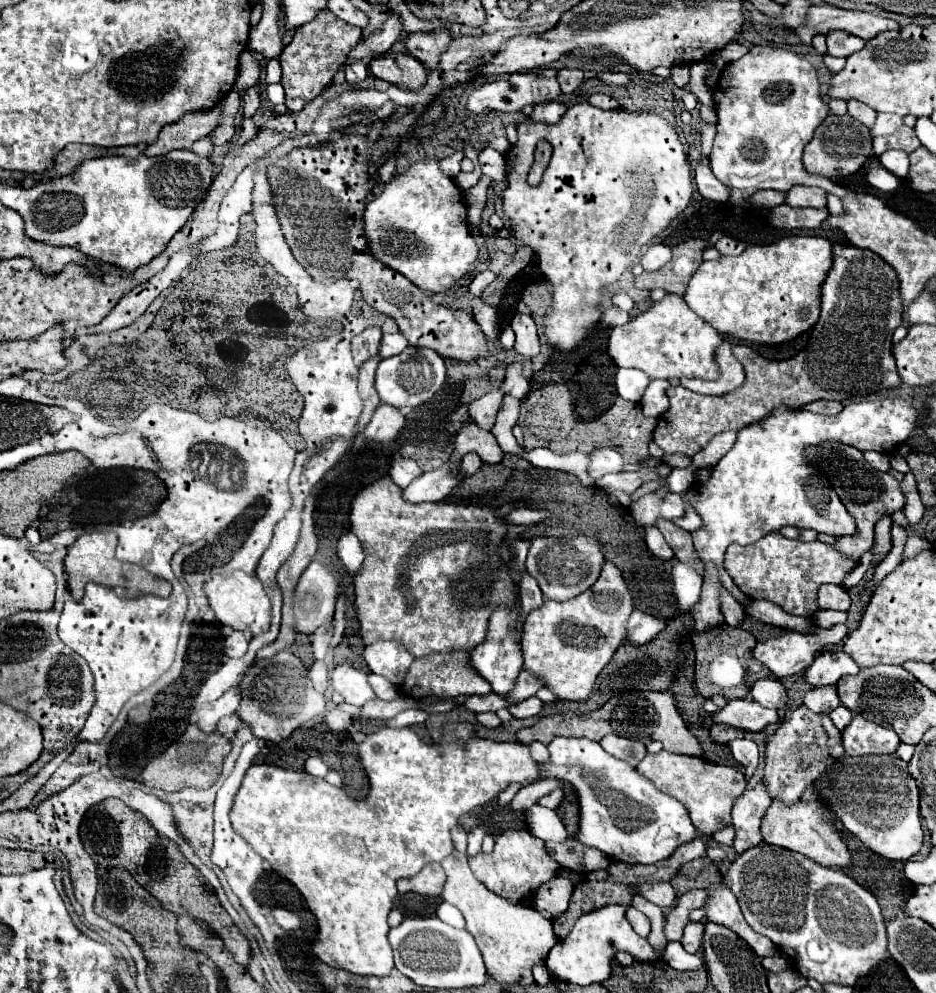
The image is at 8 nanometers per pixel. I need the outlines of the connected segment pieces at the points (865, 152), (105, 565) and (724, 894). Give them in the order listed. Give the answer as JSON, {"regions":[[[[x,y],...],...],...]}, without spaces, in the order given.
{"regions":[[[[830,113],[822,121],[820,129],[816,129],[814,139],[806,145],[802,161],[810,173],[820,173],[820,175],[834,179],[834,177],[844,177],[844,175],[856,173],[870,155],[872,155],[870,129],[866,125],[860,125],[860,121],[852,121],[852,117],[848,117],[848,113],[844,113],[844,115]]],[[[104,531],[104,533],[84,533],[78,537],[78,541],[68,549],[68,555],[64,559],[64,567],[68,573],[68,589],[76,601],[84,595],[84,585],[86,583],[100,583],[106,587],[126,587],[126,589],[136,589],[140,593],[150,593],[158,597],[168,597],[172,591],[172,585],[164,581],[162,577],[156,577],[152,573],[146,573],[138,565],[122,563],[114,557],[116,551],[116,533]]],[[[718,883],[718,885],[710,885],[708,887],[708,893],[710,897],[706,899],[704,903],[704,909],[706,909],[706,921],[710,923],[720,923],[728,929],[732,929],[734,933],[740,935],[740,939],[744,939],[754,951],[758,957],[768,957],[772,953],[776,953],[776,947],[774,943],[764,937],[764,935],[758,935],[742,917],[742,911],[738,907],[738,901],[734,897],[734,893]]]]}

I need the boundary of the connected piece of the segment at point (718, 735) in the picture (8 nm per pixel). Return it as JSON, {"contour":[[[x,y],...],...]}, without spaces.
{"contour":[[[712,725],[710,727],[710,737],[716,743],[728,743],[730,739],[744,737],[744,731],[736,729],[736,727],[728,727],[728,725]]]}

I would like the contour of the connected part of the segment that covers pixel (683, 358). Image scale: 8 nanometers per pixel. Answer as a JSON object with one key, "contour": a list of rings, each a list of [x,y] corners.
{"contour":[[[664,295],[664,299],[656,301],[646,313],[622,327],[614,327],[610,337],[612,343],[608,343],[608,353],[616,365],[640,369],[650,377],[650,381],[682,377],[704,377],[708,381],[716,381],[716,377],[720,377],[714,355],[724,343],[724,337],[700,319],[680,295]]]}

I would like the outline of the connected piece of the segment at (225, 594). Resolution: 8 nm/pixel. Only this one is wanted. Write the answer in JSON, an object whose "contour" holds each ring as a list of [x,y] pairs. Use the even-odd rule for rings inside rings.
{"contour":[[[244,571],[216,575],[204,583],[204,591],[210,601],[210,607],[216,613],[216,619],[222,625],[230,625],[236,631],[246,631],[252,635],[260,635],[268,631],[272,619],[272,603],[256,575],[248,575]]]}

